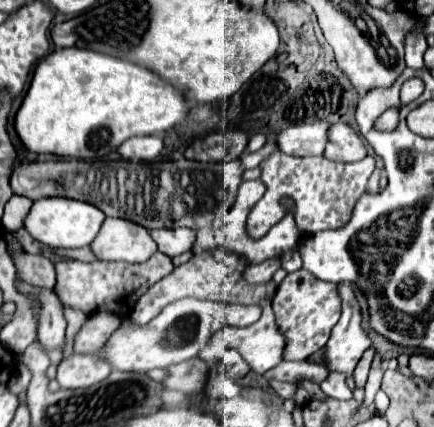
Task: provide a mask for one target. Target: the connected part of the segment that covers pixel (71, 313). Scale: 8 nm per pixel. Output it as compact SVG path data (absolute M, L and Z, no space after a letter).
M64 308L64 314L66 314L66 320L68 320L68 332L66 332L66 342L68 342L68 348L64 350L64 358L72 354L72 342L74 342L74 336L76 332L82 328L82 324L86 322L86 316L78 310L72 310L72 308Z

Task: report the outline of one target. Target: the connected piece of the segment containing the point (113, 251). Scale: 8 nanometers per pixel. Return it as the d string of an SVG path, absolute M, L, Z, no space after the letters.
M106 218L90 250L98 260L146 262L158 248L146 228L130 220Z

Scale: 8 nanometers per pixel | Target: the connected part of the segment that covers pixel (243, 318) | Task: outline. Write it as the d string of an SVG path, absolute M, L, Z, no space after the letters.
M226 304L226 325L250 326L260 318L262 310L260 306L236 306L236 304Z

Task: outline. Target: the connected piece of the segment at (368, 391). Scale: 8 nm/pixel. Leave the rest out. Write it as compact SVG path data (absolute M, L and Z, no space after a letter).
M376 355L372 361L368 380L365 385L365 396L364 396L365 406L369 407L371 404L373 404L375 395L377 391L380 390L382 377L384 375L385 370L386 367L382 364L380 356Z

